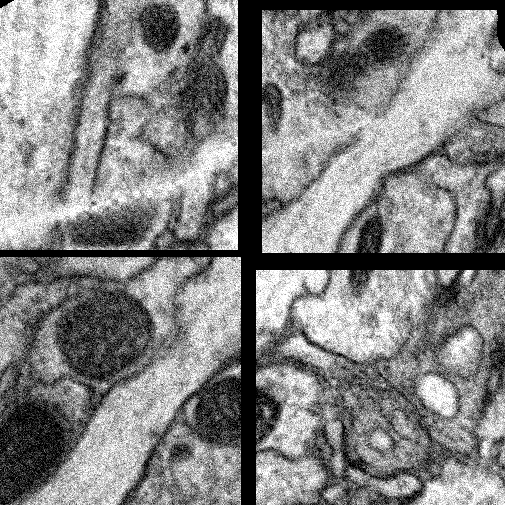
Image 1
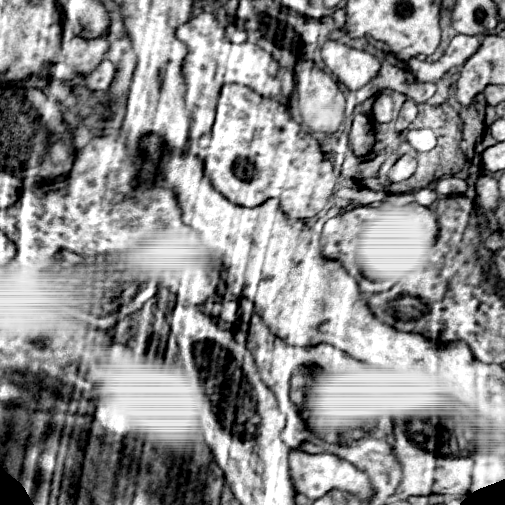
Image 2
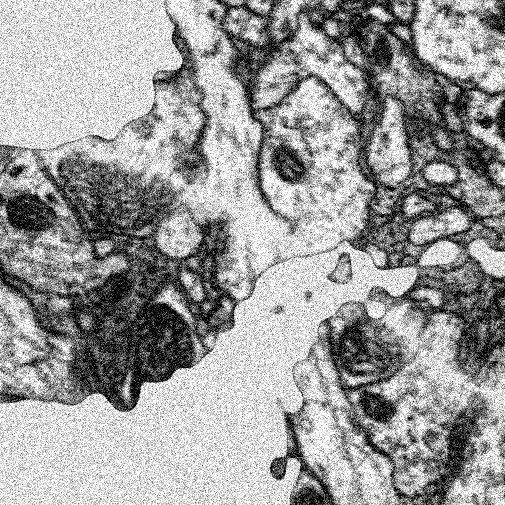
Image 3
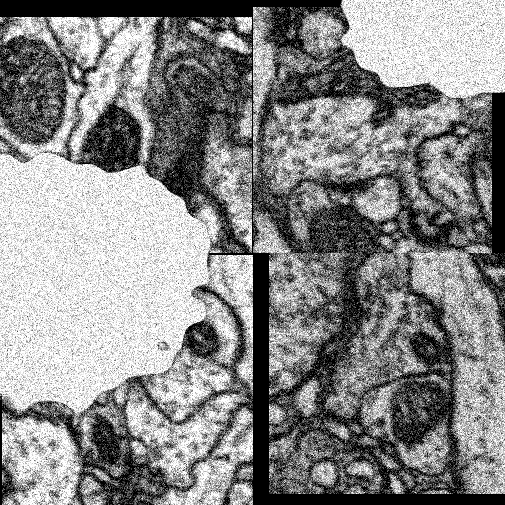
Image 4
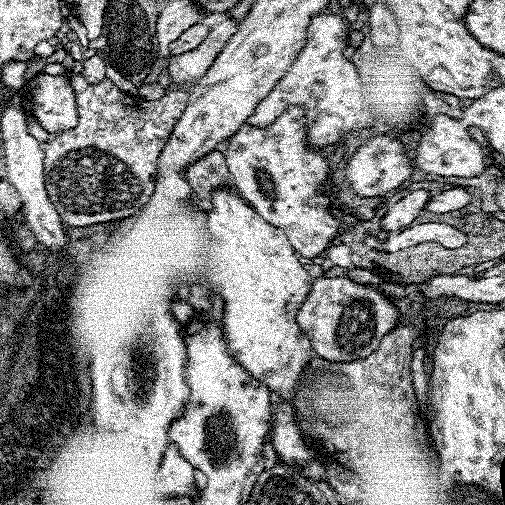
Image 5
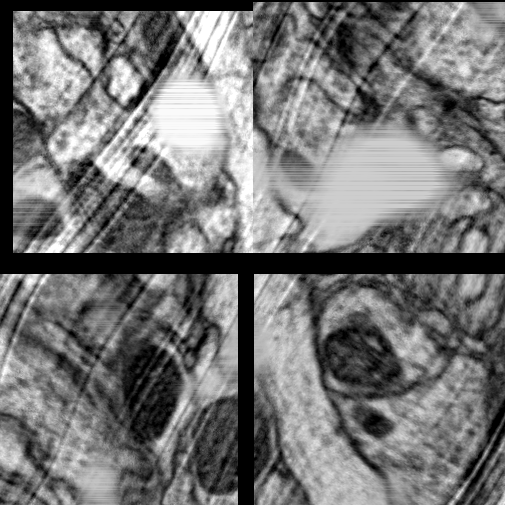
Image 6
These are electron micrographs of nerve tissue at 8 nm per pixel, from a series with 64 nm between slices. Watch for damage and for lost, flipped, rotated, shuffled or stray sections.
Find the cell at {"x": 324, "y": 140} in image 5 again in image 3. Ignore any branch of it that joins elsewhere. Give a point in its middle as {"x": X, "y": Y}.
{"x": 311, "y": 52}

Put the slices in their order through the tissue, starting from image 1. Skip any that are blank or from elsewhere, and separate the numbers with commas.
1, 6, 3, 4, 2, 5

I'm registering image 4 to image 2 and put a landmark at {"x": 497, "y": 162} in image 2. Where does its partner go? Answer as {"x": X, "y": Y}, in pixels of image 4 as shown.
{"x": 281, "y": 413}

